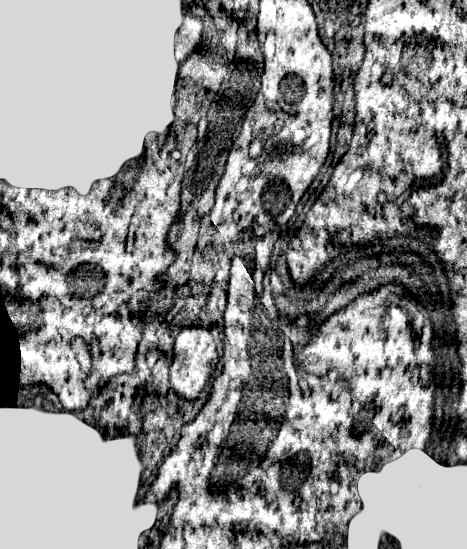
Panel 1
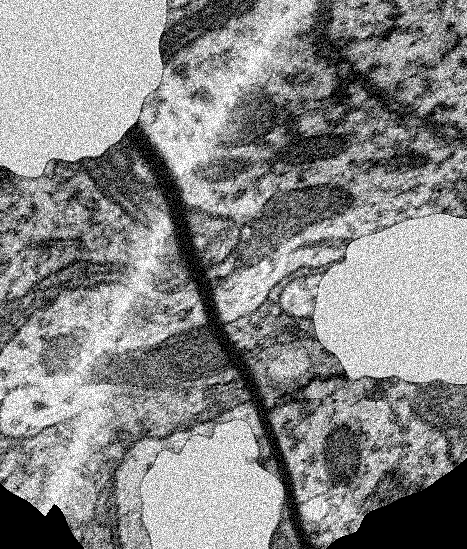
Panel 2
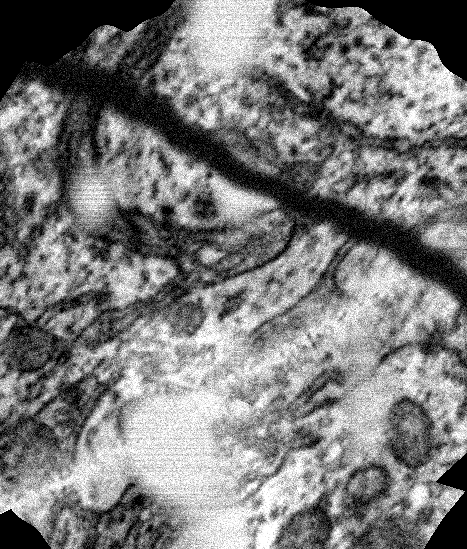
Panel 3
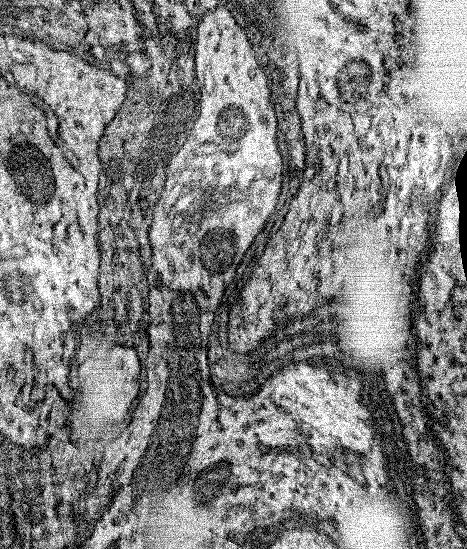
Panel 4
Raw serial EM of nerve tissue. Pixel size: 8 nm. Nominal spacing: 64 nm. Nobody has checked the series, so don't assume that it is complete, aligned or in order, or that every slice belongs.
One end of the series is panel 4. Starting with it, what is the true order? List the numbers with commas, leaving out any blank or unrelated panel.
4, 1, 2, 3

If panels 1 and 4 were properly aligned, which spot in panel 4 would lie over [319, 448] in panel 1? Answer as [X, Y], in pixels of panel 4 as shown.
[244, 445]

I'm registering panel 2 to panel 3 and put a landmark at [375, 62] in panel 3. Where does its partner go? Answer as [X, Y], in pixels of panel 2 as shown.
[438, 46]

